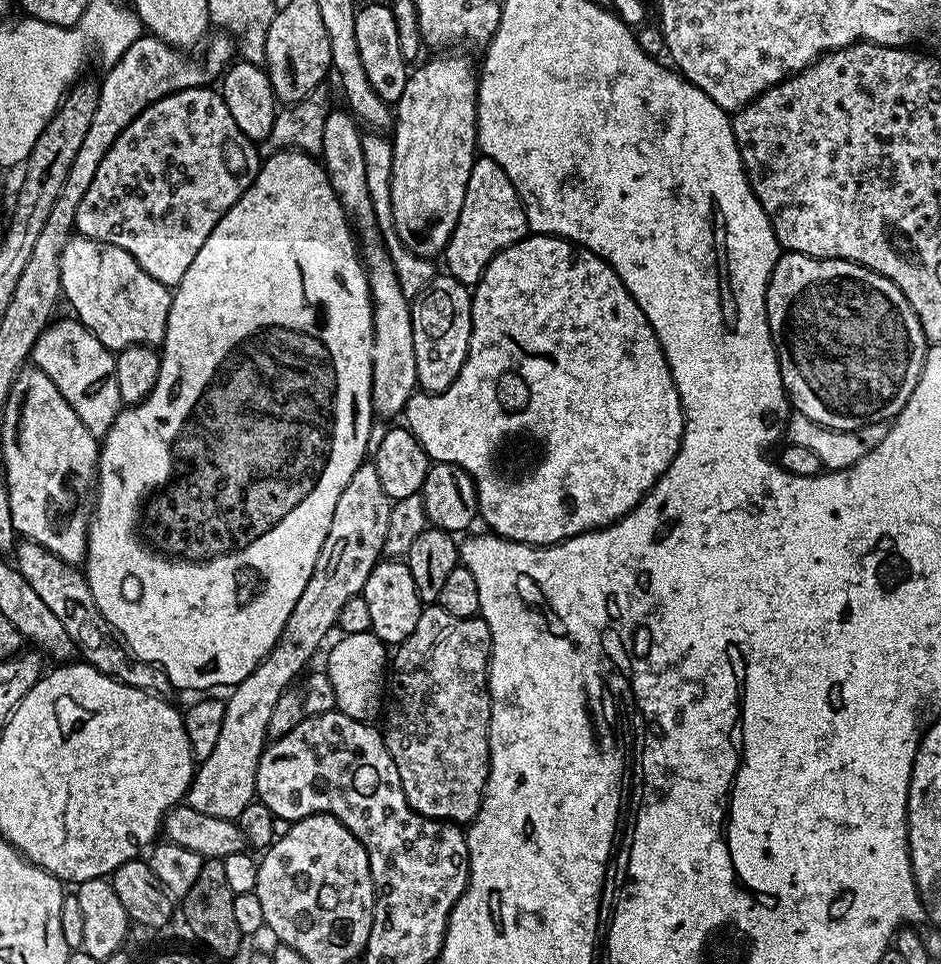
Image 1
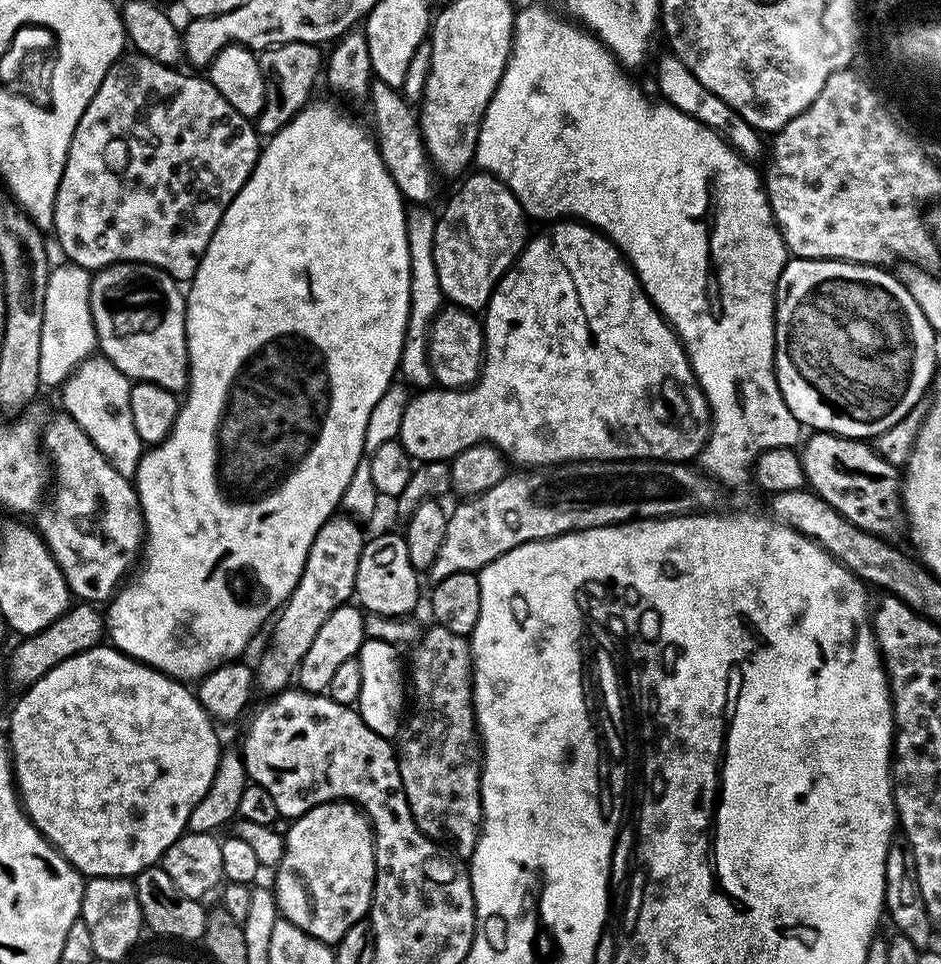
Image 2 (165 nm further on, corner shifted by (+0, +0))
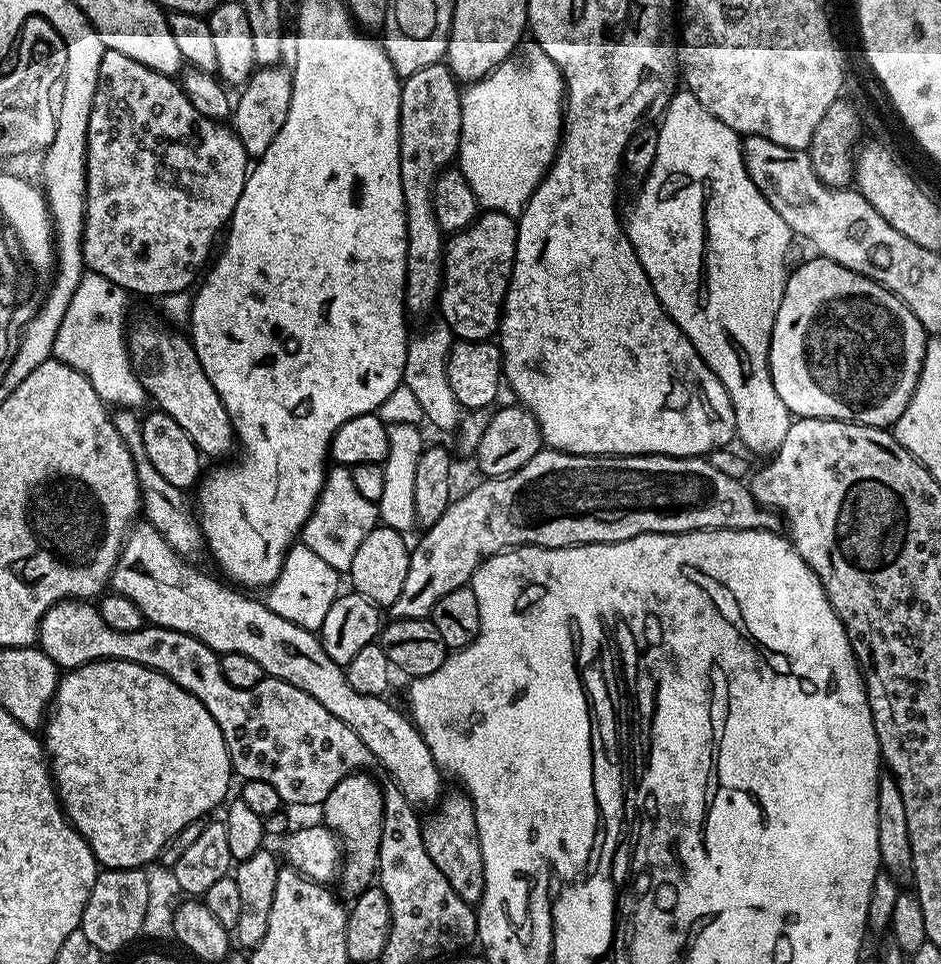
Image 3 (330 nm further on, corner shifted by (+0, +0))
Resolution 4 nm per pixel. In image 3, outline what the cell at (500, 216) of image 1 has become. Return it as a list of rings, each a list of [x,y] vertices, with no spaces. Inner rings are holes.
[[[481,211],[475,222],[461,232],[451,233],[444,245],[444,284],[440,288],[438,312],[450,326],[456,340],[492,340],[500,326],[500,313],[516,261],[516,225],[513,217],[504,212]]]

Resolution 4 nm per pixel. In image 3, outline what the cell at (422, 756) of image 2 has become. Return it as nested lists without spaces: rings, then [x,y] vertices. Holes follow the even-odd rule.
[[[445,791],[435,805],[433,816],[424,816],[422,831],[426,854],[430,854],[430,862],[442,870],[442,878],[454,886],[454,892],[467,904],[479,905],[484,893],[484,863],[482,862],[482,850],[478,838],[478,826],[472,799],[467,792]]]

